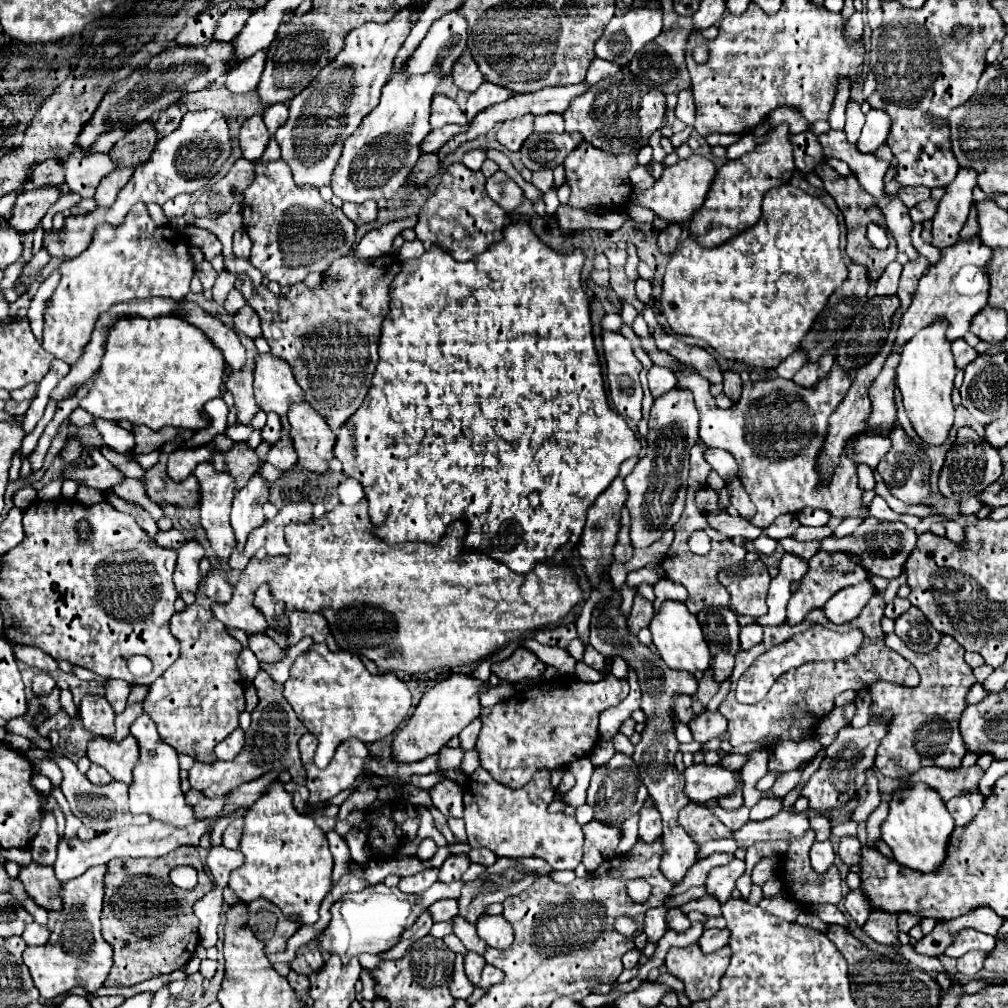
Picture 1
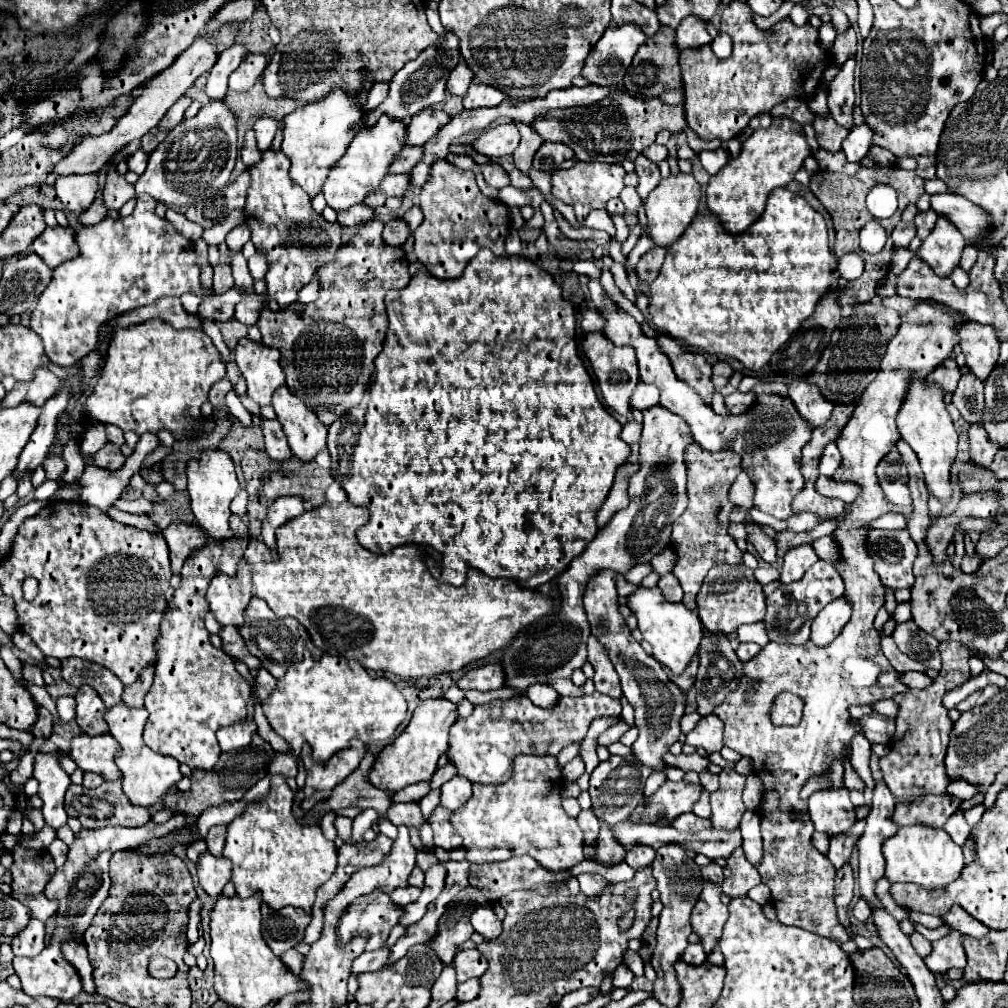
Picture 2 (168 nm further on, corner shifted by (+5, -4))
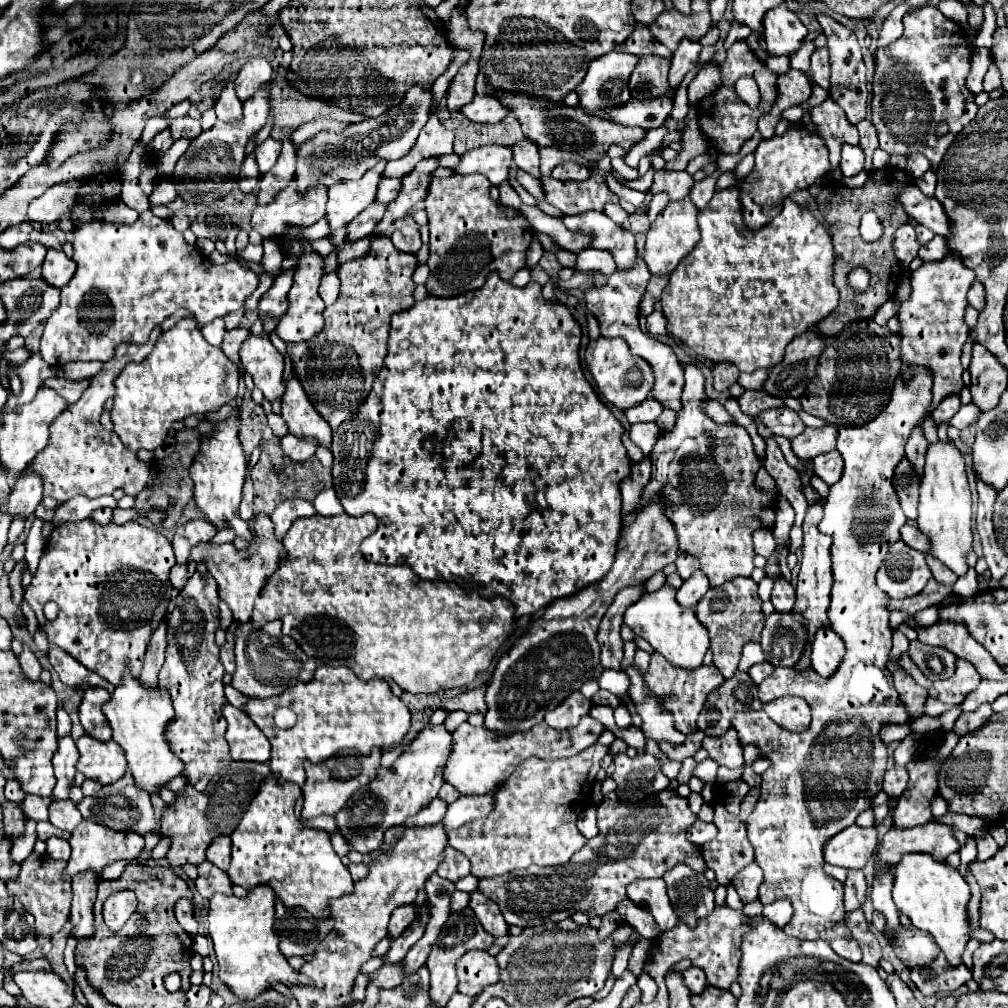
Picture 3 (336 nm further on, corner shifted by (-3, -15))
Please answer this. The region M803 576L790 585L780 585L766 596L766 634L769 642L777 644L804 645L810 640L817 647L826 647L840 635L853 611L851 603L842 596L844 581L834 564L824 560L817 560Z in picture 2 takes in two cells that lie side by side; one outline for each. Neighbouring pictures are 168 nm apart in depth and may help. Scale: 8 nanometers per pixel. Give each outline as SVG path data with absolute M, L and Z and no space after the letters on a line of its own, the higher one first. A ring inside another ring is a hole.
M817 560L799 581L790 585L780 585L776 591L766 596L766 614L763 620L769 642L777 644L804 645L811 634L811 623L816 615L845 591L844 581L829 561Z
M843 596L825 605L812 620L809 640L817 647L832 643L850 620L852 611L851 603Z

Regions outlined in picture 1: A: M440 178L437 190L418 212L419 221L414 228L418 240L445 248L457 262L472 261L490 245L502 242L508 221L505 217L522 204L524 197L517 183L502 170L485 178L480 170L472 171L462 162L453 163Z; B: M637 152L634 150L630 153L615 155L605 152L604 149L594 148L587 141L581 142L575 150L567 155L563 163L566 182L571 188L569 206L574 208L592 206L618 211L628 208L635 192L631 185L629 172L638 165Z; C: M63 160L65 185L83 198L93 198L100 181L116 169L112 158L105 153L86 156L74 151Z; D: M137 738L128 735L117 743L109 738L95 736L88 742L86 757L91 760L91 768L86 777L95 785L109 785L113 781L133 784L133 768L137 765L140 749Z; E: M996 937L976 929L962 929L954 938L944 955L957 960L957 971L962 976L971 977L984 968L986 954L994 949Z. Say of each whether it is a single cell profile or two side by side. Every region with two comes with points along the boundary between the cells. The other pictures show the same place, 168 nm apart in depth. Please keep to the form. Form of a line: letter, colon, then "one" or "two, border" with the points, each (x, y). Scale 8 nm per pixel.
A: two, border (486, 178), (486, 192), (508, 213)
B: one
C: one
D: two, border (92, 764), (98, 764), (114, 780)
E: two, border (986, 953), (981, 950), (969, 950), (956, 959)

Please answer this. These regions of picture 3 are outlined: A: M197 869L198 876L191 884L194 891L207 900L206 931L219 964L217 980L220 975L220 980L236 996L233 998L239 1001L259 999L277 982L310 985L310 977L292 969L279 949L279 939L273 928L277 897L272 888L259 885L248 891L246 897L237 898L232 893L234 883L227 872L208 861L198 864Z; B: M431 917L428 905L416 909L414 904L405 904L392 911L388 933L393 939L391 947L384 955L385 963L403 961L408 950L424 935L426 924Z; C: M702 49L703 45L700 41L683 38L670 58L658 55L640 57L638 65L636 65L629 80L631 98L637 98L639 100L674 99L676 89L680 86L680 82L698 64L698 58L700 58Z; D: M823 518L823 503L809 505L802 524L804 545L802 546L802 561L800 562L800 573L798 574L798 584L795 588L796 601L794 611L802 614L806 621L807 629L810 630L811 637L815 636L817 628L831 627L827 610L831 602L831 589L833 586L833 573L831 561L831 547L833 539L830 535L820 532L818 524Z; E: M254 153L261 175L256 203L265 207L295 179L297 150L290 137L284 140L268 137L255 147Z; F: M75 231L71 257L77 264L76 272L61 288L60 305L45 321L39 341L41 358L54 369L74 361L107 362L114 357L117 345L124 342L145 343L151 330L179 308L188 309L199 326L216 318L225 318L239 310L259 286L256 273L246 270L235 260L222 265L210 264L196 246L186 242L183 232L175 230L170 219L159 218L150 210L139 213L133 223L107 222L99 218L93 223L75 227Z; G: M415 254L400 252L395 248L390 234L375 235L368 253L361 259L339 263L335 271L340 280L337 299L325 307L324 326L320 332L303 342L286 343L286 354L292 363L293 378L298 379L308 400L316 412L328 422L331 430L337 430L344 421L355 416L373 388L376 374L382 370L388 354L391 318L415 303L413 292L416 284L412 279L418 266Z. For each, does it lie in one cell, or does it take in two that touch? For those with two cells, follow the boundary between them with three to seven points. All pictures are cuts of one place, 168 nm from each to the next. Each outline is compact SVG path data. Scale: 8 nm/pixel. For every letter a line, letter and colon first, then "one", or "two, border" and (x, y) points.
A: two, border (233, 895), (225, 895), (218, 892), (207, 901)
B: two, border (418, 909), (415, 918), (393, 939)
C: two, border (670, 58), (668, 80), (676, 87)
D: one
E: two, border (282, 140), (277, 159), (272, 167), (261, 175)
F: one
G: one

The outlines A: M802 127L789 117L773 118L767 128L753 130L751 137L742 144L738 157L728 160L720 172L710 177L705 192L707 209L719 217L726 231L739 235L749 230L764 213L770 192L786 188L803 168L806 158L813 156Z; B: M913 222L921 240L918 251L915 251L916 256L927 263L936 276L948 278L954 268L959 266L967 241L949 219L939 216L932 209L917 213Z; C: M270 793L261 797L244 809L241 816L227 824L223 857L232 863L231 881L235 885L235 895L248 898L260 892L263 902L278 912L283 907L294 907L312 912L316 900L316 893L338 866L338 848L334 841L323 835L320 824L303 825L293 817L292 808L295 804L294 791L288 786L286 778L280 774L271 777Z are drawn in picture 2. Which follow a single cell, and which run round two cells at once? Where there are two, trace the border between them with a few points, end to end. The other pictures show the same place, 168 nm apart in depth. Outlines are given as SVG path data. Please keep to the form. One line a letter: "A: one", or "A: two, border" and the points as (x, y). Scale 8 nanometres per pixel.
A: one
B: two, border (939, 216), (933, 229), (921, 242)
C: one

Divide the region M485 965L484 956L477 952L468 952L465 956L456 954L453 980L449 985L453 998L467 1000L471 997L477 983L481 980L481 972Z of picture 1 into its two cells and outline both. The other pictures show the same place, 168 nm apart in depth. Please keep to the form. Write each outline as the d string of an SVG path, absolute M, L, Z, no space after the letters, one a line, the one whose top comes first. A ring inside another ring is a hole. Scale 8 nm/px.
M468 952L464 956L464 970L469 982L473 983L473 986L477 986L479 980L481 980L481 972L486 965L485 958L482 954L477 952Z
M456 954L453 980L451 980L449 988L453 998L463 1000L467 1000L467 998L471 997L473 990L476 989L476 986L473 986L473 983L469 982L468 977L466 977L464 955L462 954Z

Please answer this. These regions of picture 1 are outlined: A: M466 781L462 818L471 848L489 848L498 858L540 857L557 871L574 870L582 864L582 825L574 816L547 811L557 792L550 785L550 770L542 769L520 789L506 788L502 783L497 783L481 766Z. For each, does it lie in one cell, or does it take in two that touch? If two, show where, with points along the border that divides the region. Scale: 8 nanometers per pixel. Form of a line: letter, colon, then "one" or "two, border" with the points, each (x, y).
A: one

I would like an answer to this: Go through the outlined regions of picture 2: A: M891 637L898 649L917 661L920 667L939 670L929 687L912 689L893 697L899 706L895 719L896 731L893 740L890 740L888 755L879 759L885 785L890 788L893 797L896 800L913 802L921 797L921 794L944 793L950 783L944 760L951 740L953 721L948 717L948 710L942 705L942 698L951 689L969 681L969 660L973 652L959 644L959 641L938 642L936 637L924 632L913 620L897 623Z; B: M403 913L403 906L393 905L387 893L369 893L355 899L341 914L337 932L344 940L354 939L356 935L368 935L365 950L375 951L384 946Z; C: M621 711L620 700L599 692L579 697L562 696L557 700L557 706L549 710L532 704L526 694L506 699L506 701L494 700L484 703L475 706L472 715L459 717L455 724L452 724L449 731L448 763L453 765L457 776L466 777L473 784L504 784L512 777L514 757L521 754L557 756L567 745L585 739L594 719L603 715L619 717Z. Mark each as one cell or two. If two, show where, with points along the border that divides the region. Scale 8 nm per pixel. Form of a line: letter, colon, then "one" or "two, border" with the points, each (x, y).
A: two, border (940, 642), (938, 645), (940, 670)
B: one
C: one

